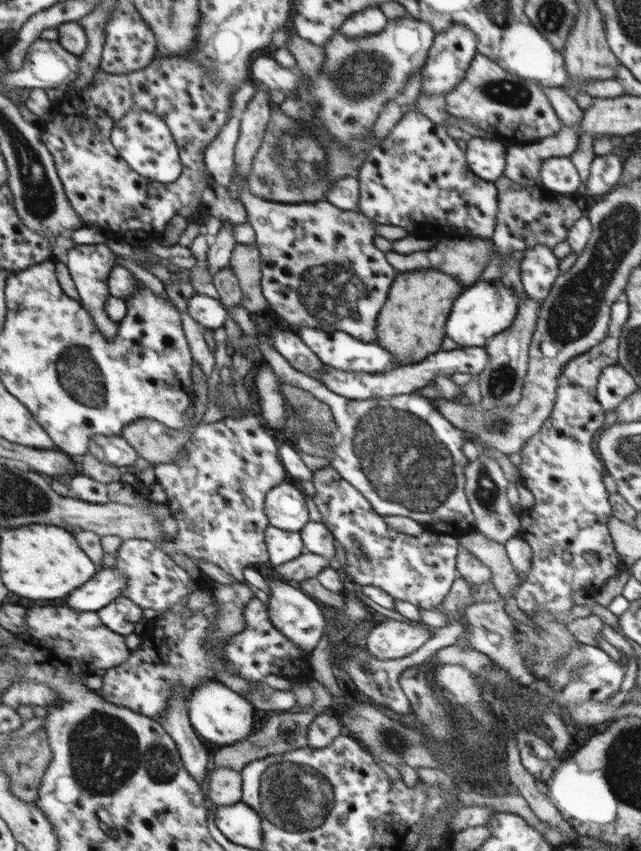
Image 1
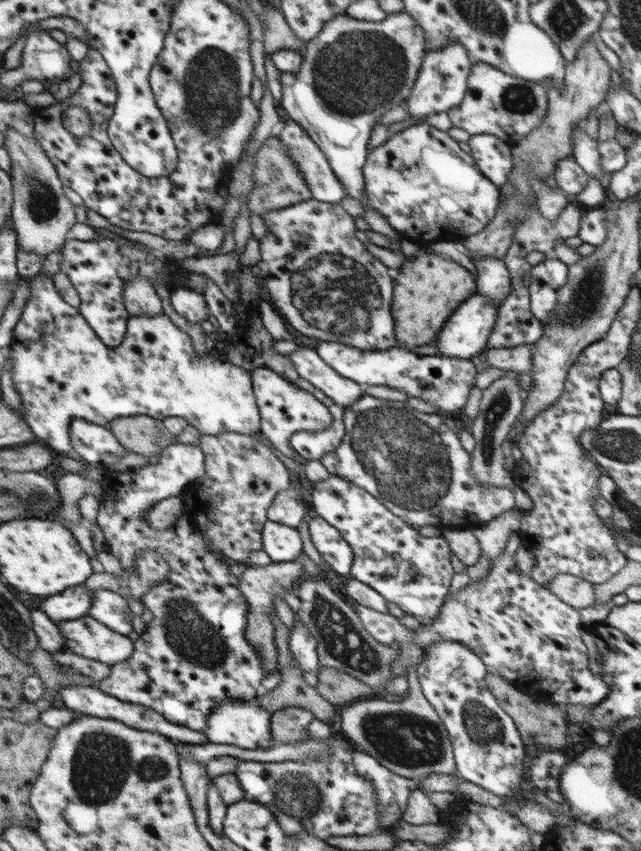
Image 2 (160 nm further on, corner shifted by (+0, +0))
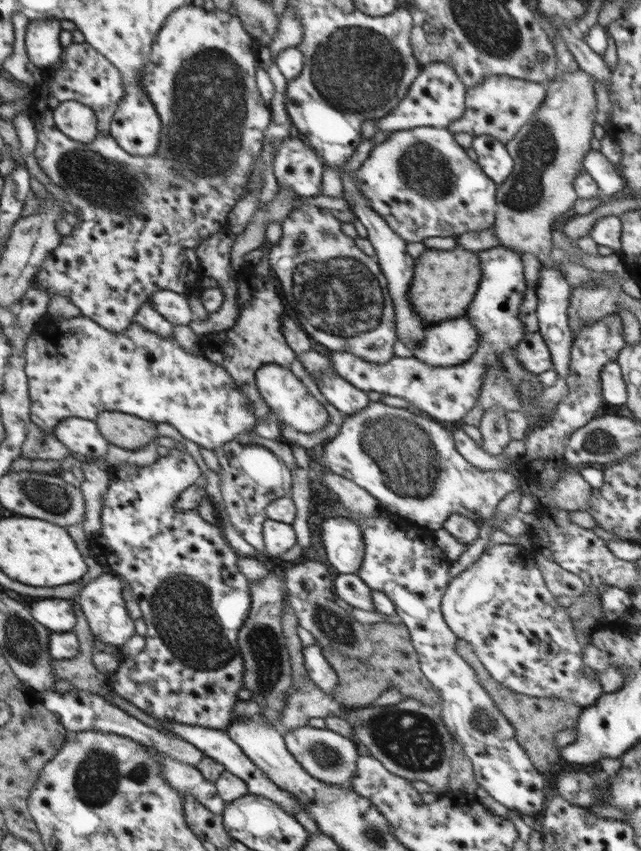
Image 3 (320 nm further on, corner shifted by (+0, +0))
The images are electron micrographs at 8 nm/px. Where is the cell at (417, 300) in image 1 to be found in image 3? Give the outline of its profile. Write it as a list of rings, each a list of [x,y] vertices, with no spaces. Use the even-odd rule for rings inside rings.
[[[458,244],[452,250],[426,248],[415,259],[414,276],[408,289],[408,297],[413,304],[413,311],[421,318],[423,327],[465,316],[482,278],[480,261],[477,251],[466,250]]]

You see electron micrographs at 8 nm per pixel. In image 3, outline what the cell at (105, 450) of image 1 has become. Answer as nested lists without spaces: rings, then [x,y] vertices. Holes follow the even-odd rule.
[[[76,417],[63,420],[54,428],[53,435],[80,458],[100,459],[108,450],[109,442],[101,435],[93,420]]]

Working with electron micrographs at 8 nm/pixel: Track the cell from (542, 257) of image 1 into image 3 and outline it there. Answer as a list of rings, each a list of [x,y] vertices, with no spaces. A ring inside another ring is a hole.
[[[542,267],[535,289],[538,299],[536,310],[540,334],[543,336],[549,348],[553,360],[553,369],[557,372],[557,376],[566,379],[568,375],[571,374],[571,346],[574,339],[573,332],[569,327],[569,316],[567,313],[571,294],[570,284],[568,284],[561,270],[556,270],[551,267]]]

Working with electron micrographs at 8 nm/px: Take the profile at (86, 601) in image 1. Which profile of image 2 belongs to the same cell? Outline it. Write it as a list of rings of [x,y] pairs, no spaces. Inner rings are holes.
[[[80,584],[76,588],[68,588],[68,592],[46,598],[38,609],[44,611],[54,623],[75,620],[90,610],[94,594],[94,590],[86,591]]]

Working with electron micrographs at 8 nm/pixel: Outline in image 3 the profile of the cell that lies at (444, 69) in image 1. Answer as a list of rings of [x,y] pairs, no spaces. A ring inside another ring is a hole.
[[[444,61],[432,62],[420,67],[420,73],[410,86],[406,96],[386,116],[375,119],[382,132],[391,133],[416,127],[447,128],[458,120],[465,111],[466,87],[450,64]]]

